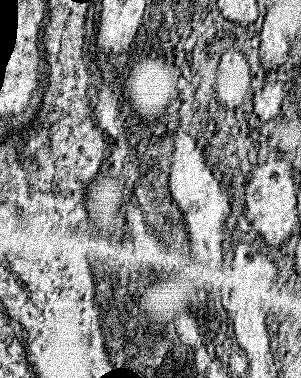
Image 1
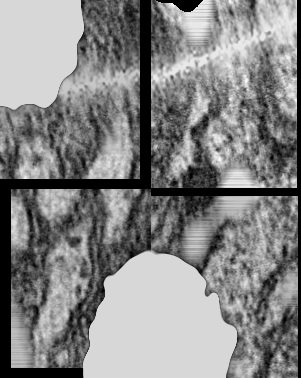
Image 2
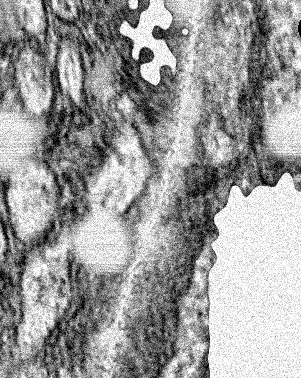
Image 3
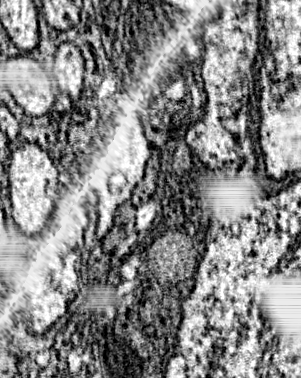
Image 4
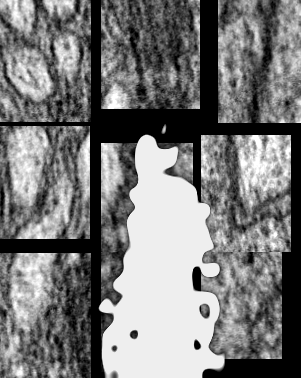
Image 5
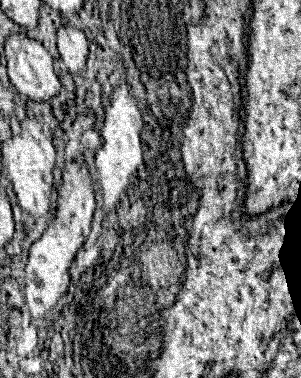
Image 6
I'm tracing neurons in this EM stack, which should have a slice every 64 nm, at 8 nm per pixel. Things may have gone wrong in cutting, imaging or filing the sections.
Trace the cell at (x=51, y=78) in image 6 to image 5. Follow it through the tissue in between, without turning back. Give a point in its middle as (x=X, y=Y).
(x=28, y=71)

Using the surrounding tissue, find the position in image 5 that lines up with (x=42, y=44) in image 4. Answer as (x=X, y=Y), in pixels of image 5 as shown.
(x=41, y=37)

